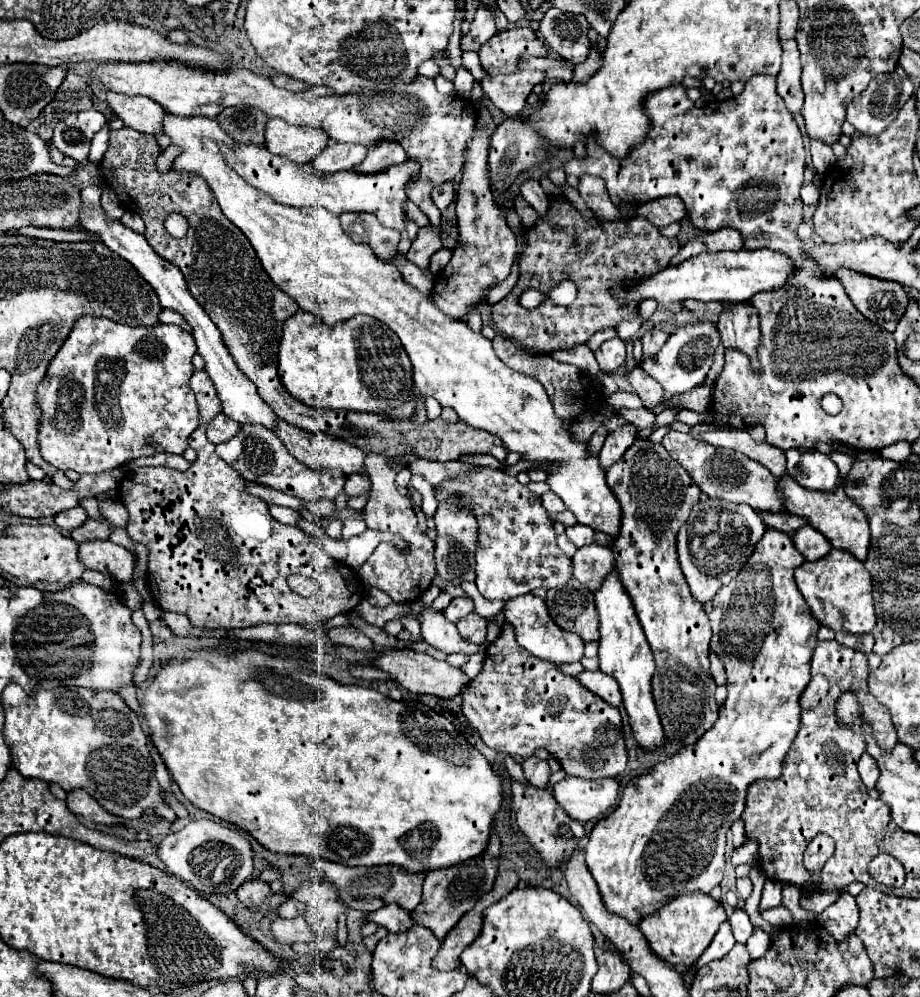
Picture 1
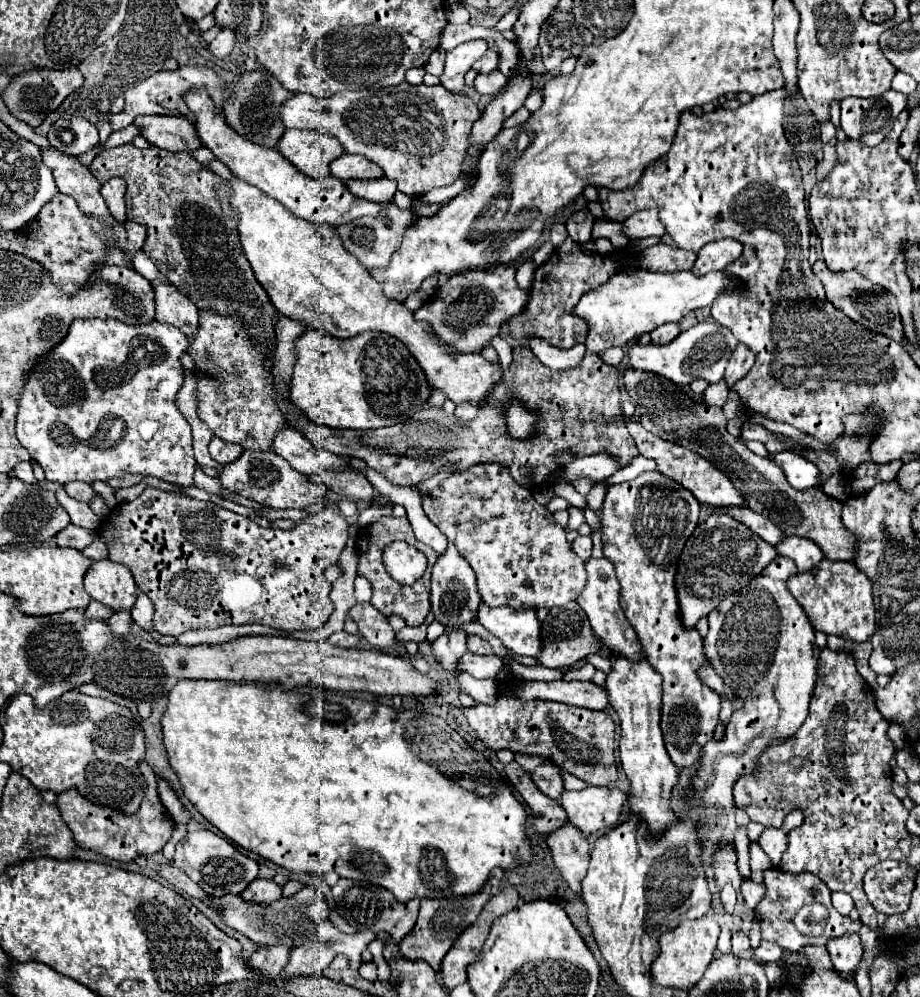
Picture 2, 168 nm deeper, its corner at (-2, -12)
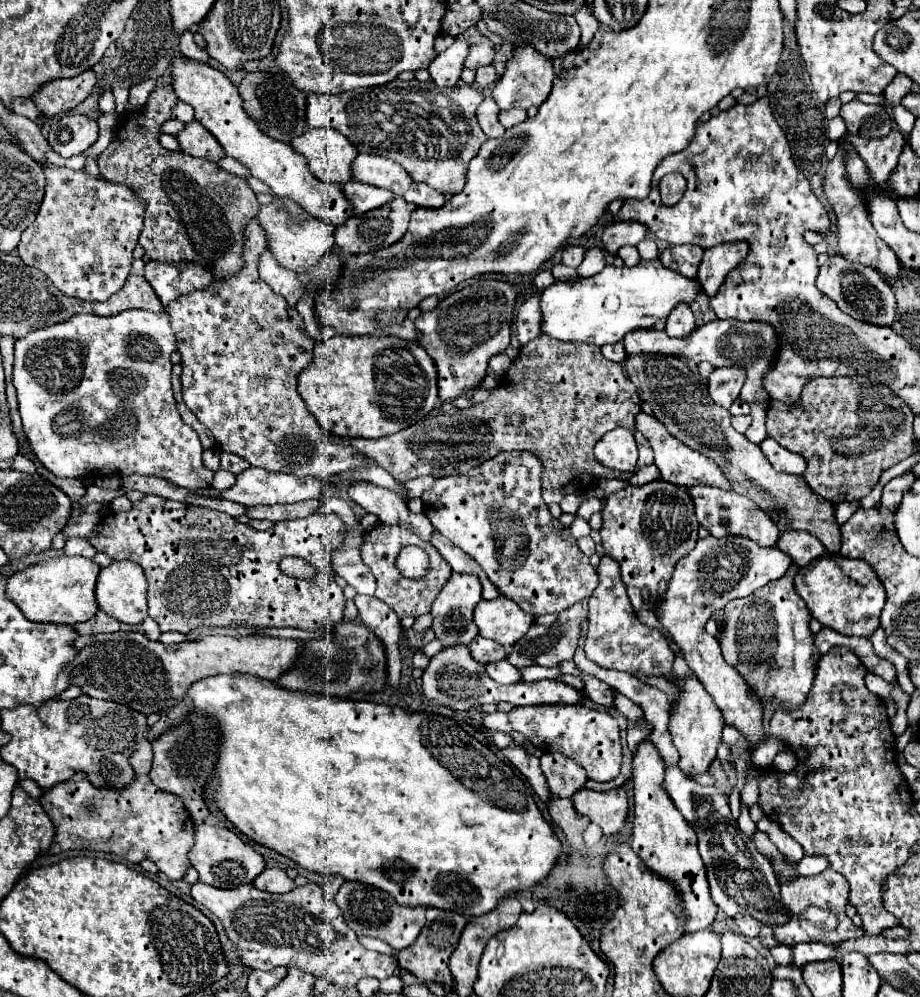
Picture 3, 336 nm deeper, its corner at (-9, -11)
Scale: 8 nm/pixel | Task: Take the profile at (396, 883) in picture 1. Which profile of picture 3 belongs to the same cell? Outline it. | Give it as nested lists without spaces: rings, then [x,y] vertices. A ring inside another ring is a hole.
[[[344,881],[336,895],[336,903],[344,913],[344,921],[356,935],[370,935],[376,939],[386,941],[392,949],[400,951],[414,943],[420,929],[426,923],[426,909],[424,907],[404,907],[398,905],[396,899],[372,885],[364,885],[358,881]]]

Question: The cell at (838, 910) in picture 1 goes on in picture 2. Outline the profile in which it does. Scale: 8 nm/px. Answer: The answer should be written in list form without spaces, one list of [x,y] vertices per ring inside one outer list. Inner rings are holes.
[[[843,936],[843,938],[829,940],[827,952],[831,956],[835,970],[841,972],[841,978],[849,980],[849,978],[855,976],[857,964],[859,964],[861,954],[863,954],[859,936]]]

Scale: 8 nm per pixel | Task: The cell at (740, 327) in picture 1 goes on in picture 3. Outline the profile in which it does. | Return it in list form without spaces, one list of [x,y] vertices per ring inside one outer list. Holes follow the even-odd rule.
[[[740,367],[714,369],[714,373],[708,379],[708,391],[712,401],[728,409],[736,401],[744,381],[746,381],[746,375],[744,375],[744,369]]]

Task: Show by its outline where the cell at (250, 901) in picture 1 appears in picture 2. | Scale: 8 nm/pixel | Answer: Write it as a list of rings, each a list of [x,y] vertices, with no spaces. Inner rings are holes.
[[[255,878],[243,892],[241,898],[247,902],[259,902],[259,904],[267,904],[267,902],[275,902],[281,898],[281,886],[275,884],[273,880],[263,880],[263,878]]]

